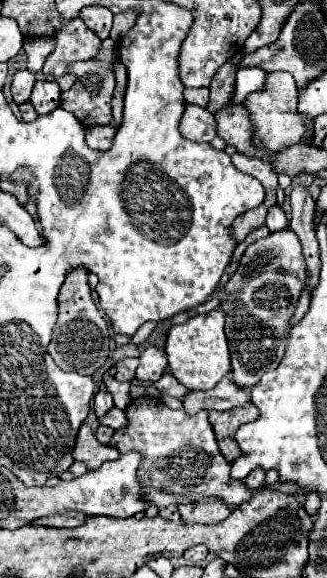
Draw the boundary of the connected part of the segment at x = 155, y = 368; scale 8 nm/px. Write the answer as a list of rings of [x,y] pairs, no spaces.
[[[148,346],[148,348],[140,354],[140,366],[138,366],[138,370],[136,370],[136,378],[152,384],[152,382],[160,380],[162,372],[166,372],[166,368],[168,368],[166,352],[164,352],[162,348]]]

